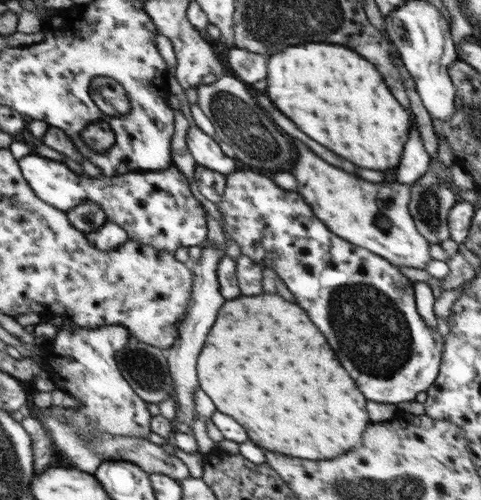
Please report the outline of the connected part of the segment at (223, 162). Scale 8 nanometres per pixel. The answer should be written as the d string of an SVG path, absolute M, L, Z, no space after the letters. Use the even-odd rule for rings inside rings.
M192 126L188 136L188 145L190 150L197 159L199 165L204 165L214 171L220 171L226 176L236 172L236 159L228 157L222 147L220 147L219 139L208 135L206 131L200 127Z

